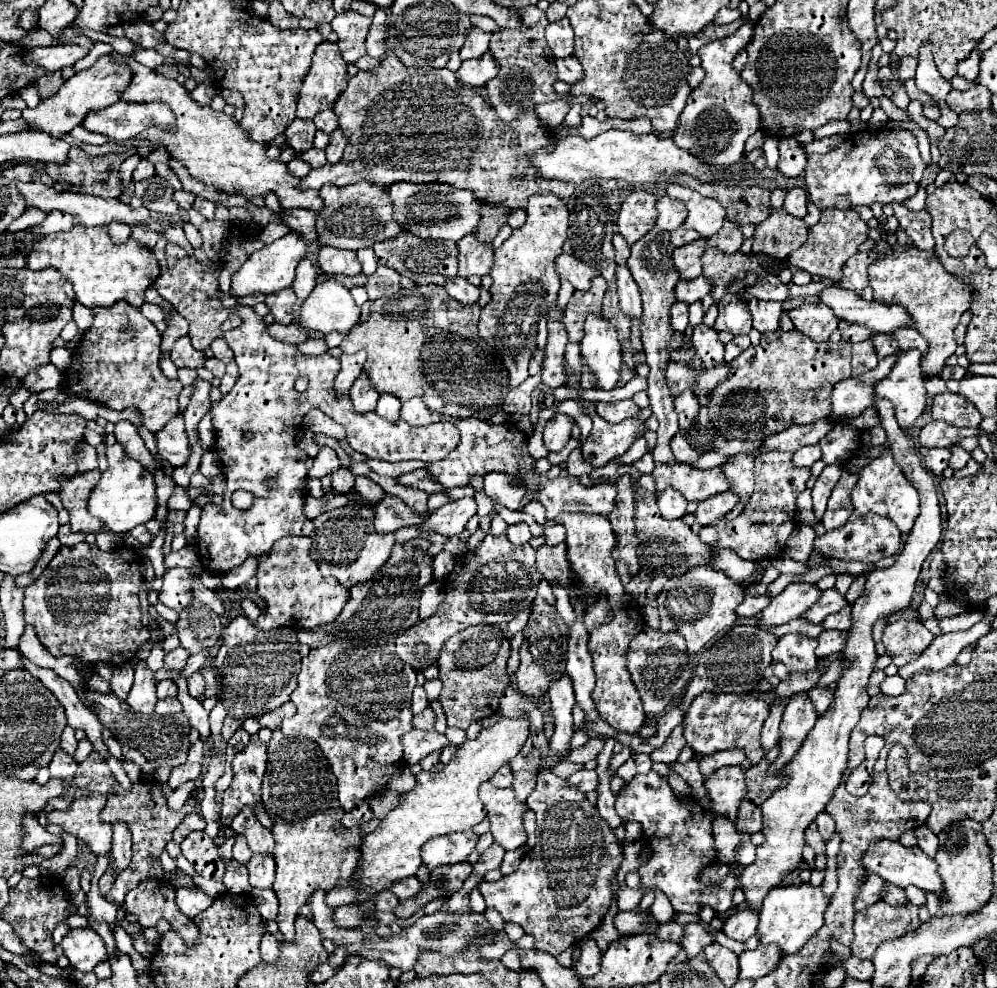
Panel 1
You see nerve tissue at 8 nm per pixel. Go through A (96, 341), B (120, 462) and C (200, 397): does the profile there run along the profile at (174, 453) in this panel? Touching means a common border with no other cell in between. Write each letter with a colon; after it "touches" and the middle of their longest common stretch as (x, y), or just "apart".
A: touches (167, 422)
B: apart
C: touches (186, 428)

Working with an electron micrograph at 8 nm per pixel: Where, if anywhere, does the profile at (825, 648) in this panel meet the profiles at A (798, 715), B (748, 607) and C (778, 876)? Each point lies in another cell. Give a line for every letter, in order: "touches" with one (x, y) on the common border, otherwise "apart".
A: apart
B: apart
C: touches (846, 642)

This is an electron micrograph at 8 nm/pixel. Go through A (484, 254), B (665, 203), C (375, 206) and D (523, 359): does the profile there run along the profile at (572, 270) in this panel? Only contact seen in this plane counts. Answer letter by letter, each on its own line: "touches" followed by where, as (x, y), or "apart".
A: apart
B: apart
C: apart
D: touches (555, 267)

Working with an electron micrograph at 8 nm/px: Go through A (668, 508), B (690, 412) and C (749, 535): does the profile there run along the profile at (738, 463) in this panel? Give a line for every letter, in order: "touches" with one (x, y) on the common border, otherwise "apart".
A: apart
B: apart
C: touches (753, 480)

